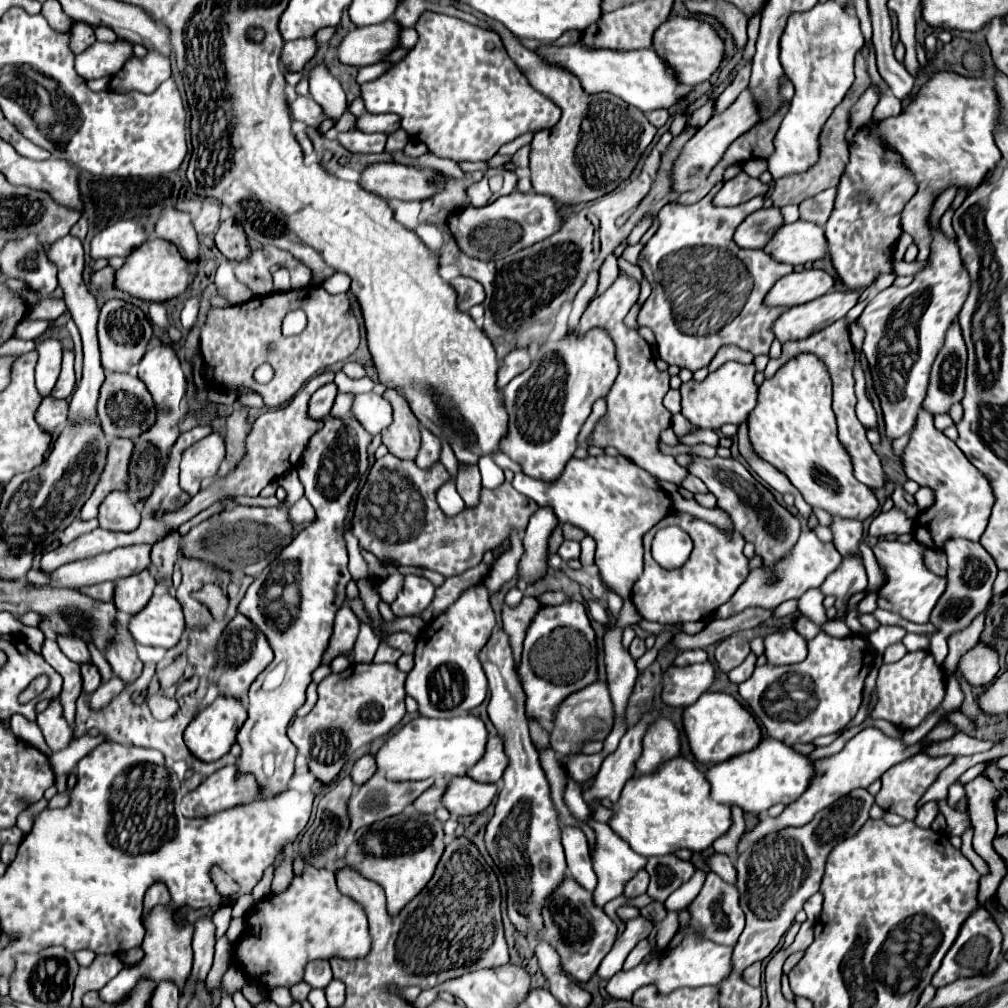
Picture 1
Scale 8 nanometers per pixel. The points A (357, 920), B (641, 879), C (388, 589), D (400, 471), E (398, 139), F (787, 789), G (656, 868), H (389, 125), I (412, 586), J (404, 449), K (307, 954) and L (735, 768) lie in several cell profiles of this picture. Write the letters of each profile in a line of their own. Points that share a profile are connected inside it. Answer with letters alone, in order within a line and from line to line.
A K
B
C
D
E
F L
G
H
I
J

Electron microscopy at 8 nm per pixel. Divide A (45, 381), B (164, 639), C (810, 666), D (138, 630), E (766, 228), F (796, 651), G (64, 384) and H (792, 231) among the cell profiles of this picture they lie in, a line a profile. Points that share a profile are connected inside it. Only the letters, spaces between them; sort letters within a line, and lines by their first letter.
A
B D
C
E
F
G
H

